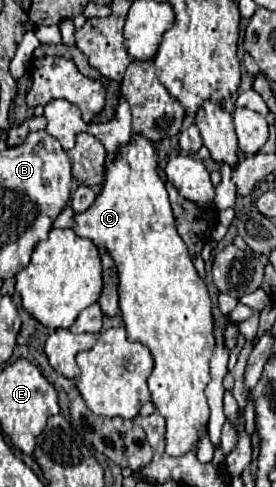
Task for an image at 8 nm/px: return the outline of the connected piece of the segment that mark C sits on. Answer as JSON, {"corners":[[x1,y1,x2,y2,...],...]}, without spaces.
{"corners":[[134,134,132,140,128,144,122,144,118,148,118,154,114,156,114,160,106,162,104,166,104,176,106,176,106,186,102,188,100,196,96,198,96,202,84,212,84,214,78,214,76,216,76,226,74,226,74,232,82,238,90,238,98,250,106,250,114,264,116,264,116,270,118,270,118,300,120,300,120,312,122,312,122,320,126,324,126,334,130,338,130,342,142,342,154,356,154,372,152,376,148,378,148,386,150,386,150,394,152,394,152,402,156,406,156,410,166,418,166,452,170,456,182,456,186,452,190,452,196,442,202,438,202,432,208,424,208,404,206,404,206,396,204,396,204,390,210,382,210,370,208,370,208,362,210,362,210,356,212,356,212,350,214,350,214,334,212,334,212,302,210,302,210,296,208,296,208,290,206,290,206,284,204,280,198,276,196,268,194,268,194,262,190,258,190,252,188,252,188,246,182,242,182,238,178,236,176,232,176,222,174,222,174,214,172,214,172,208,170,208,170,202,168,202,168,192,166,192,166,186,164,186,164,178,158,174,158,146,156,142,148,140,146,136,142,134]]}

